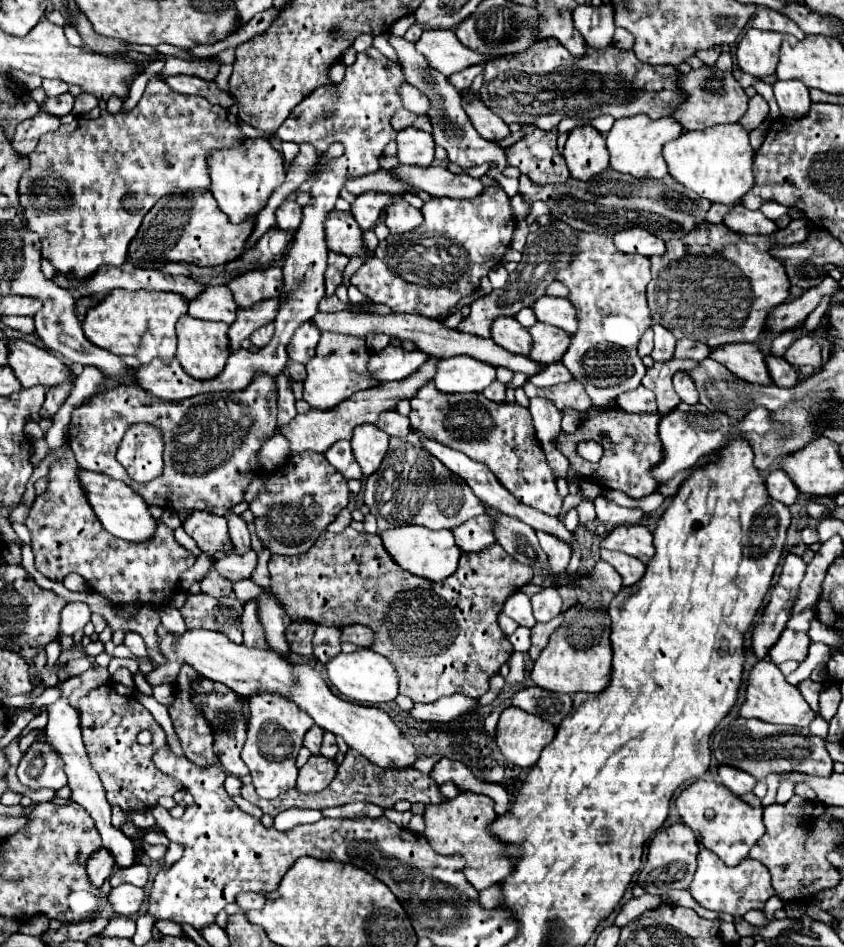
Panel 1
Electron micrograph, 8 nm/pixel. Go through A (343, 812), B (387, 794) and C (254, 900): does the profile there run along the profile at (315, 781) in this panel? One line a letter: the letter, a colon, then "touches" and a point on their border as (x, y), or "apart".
A: apart
B: touches (309, 793)
C: apart

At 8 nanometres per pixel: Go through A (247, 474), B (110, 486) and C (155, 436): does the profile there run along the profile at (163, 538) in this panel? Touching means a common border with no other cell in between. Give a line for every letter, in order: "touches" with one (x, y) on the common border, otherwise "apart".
A: touches (75, 457)
B: touches (101, 521)
C: apart

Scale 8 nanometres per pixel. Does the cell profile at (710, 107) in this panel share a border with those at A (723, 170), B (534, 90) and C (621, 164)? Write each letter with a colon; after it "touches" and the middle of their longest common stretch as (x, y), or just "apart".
A: touches (711, 126)
B: touches (681, 101)
C: touches (678, 122)

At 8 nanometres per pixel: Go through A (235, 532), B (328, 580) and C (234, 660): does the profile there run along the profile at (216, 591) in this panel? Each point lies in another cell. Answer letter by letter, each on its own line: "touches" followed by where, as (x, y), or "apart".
A: apart
B: apart
C: apart

